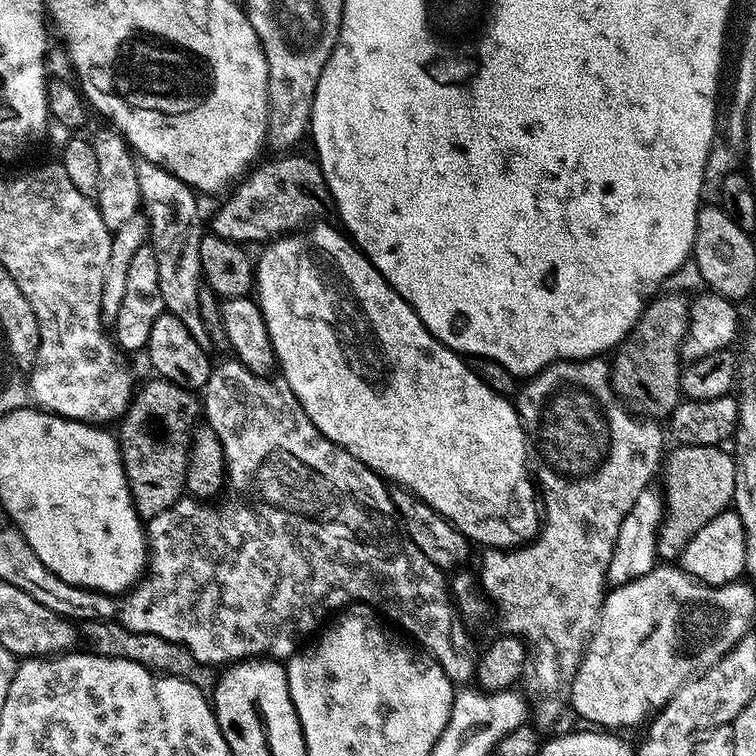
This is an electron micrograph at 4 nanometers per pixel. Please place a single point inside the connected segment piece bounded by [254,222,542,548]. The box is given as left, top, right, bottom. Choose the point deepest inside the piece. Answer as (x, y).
(370, 376)

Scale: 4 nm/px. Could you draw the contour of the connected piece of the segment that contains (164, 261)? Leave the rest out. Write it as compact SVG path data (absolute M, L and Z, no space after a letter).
M137 159L136 173L138 174L142 212L148 221L148 240L154 250L154 258L158 258L158 287L162 290L167 315L178 318L178 322L182 322L182 326L186 326L186 330L194 334L194 342L207 345L209 343L208 334L198 312L198 294L202 285L198 250L202 229L200 229L200 204L196 201L197 193L172 172L168 172L162 166L149 160Z

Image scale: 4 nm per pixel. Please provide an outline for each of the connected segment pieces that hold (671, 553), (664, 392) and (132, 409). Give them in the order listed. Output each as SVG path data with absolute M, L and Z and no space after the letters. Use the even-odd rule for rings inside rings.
M689 444L669 451L662 468L664 521L656 536L656 553L664 562L679 561L682 550L690 546L690 538L720 512L729 511L734 498L736 459L727 447L715 444Z
M657 295L648 301L648 307L640 315L640 321L624 337L623 344L615 349L616 364L611 365L612 382L621 397L637 413L648 418L671 417L681 404L680 373L682 357L680 347L688 332L689 301L680 296Z
M163 378L139 385L128 411L119 421L120 457L136 513L142 518L162 514L185 495L188 447L192 429L202 412L197 393ZM197 416L197 420L196 420ZM196 420L196 421L195 421Z

